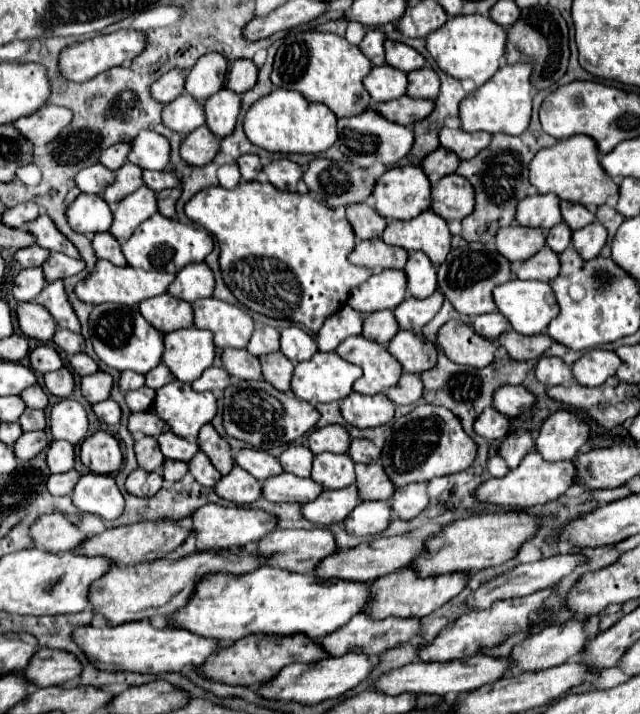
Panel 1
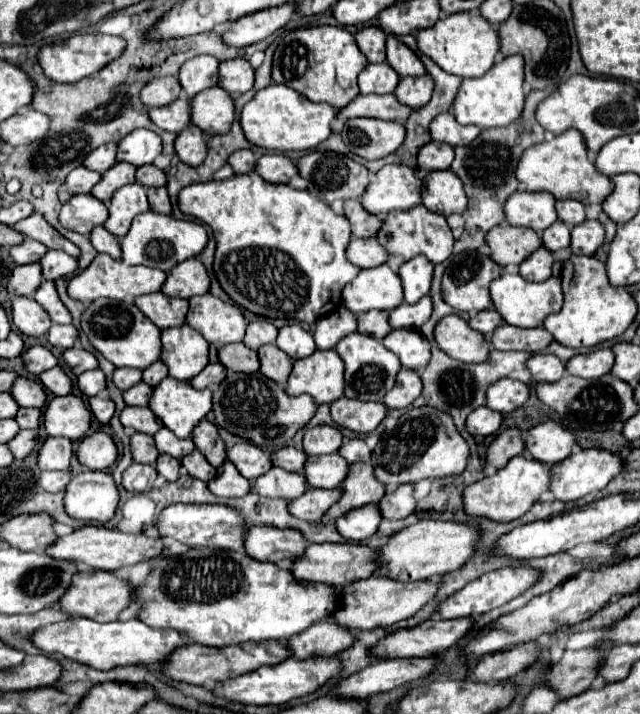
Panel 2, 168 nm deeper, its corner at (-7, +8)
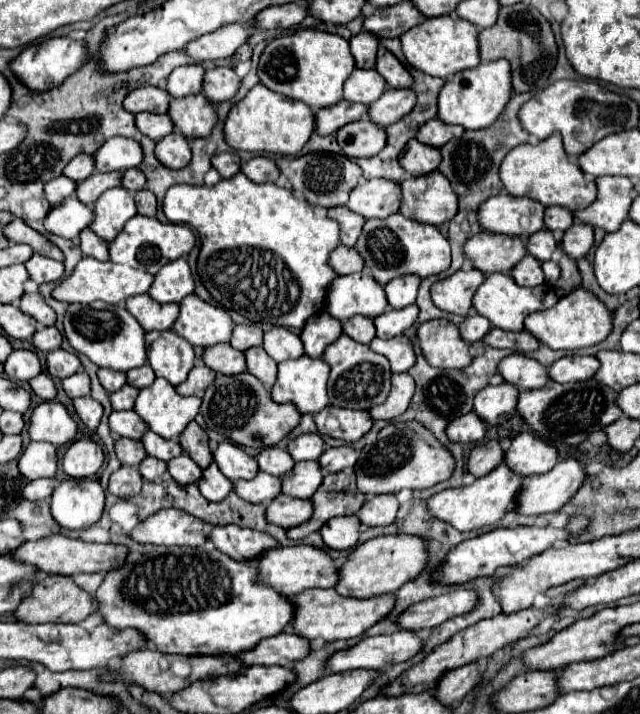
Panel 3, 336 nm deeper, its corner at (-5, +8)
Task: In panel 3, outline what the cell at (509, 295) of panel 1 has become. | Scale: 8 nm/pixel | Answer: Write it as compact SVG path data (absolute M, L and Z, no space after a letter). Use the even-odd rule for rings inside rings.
M490 273L486 277L486 281L480 285L480 289L476 291L476 299L474 299L474 309L484 315L494 327L506 329L506 331L522 331L524 329L524 319L530 313L542 311L542 309L550 309L558 303L558 295L554 291L552 285L542 283L536 287L520 287L508 273Z

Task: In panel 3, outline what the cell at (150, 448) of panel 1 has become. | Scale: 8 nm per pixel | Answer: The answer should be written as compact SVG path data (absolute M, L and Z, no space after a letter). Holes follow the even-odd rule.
M116 439L116 455L122 465L140 465L146 457L146 449L138 439Z

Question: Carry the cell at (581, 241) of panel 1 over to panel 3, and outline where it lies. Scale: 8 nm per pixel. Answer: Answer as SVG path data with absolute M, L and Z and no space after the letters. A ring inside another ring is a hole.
M574 223L564 233L564 239L562 239L562 247L572 259L582 259L592 245L594 245L594 229L592 225L586 225L586 223Z

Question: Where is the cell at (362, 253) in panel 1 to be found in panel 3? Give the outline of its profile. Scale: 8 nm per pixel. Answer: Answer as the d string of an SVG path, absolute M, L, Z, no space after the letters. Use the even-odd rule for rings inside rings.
M338 245L338 247L332 251L330 265L332 265L332 269L336 269L338 275L348 275L348 273L362 271L362 269L364 269L364 259L360 257L360 253L358 253L354 247Z

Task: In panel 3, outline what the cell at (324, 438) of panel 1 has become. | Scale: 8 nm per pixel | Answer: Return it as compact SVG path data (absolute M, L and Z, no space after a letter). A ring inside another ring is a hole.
M306 433L288 443L288 453L294 461L318 459L324 453L324 441L318 433Z

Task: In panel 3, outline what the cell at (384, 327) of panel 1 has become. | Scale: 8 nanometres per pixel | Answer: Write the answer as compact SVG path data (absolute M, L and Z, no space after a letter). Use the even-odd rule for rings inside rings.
M356 315L348 321L344 321L344 333L348 337L354 337L358 343L370 345L370 341L376 337L376 327L374 327L374 321L370 317Z

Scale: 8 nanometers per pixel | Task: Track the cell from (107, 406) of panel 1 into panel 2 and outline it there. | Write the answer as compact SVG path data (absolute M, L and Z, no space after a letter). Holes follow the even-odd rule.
M106 395L90 397L90 399L88 399L88 405L90 405L92 415L94 415L102 425L106 425L106 423L110 421L110 417L114 415L114 403L112 403Z

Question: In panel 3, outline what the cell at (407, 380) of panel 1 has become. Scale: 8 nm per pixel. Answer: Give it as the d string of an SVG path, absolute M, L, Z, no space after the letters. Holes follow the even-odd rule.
M394 373L388 399L380 405L374 405L370 409L370 415L374 419L394 419L394 417L402 415L410 405L414 389L416 389L416 383L412 381L410 373Z

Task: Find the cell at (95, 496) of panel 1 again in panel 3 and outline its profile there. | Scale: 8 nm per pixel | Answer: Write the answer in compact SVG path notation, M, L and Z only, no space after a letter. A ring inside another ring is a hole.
M66 479L52 493L52 517L66 529L86 529L104 511L104 489L98 479Z

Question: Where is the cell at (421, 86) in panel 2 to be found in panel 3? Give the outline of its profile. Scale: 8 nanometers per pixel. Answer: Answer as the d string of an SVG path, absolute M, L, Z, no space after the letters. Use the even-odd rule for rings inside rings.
M388 87L384 95L370 105L370 121L376 121L382 127L392 125L400 117L408 115L416 105L416 91L412 87L408 89L392 89Z

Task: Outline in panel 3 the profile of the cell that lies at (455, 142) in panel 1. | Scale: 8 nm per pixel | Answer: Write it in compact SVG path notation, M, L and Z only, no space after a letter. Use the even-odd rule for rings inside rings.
M432 119L428 123L424 123L420 129L418 129L418 135L416 139L420 143L426 143L426 145L432 145L432 147L442 147L446 145L450 139L456 139L456 137L462 137L464 129L460 125L446 125L444 121L440 119Z

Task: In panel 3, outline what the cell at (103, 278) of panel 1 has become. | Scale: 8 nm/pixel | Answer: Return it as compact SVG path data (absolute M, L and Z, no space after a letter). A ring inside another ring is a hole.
M84 257L76 265L74 273L66 277L52 291L52 297L58 301L66 301L66 303L92 303L96 299L106 301L106 303L122 303L128 297L148 293L152 283L154 283L154 275L146 273L144 269L134 269L130 265L116 265L112 261L96 261L92 257Z

